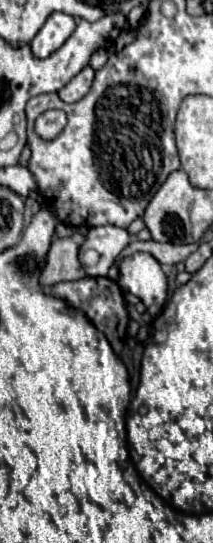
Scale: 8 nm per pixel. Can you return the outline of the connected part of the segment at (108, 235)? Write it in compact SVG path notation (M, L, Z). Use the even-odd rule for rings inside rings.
M104 225L104 227L92 227L88 231L88 237L84 241L84 245L80 247L80 253L94 249L100 259L94 267L84 267L86 273L90 277L104 277L108 275L110 265L114 263L114 259L120 255L120 251L130 243L130 233L124 227L116 227L116 225Z

